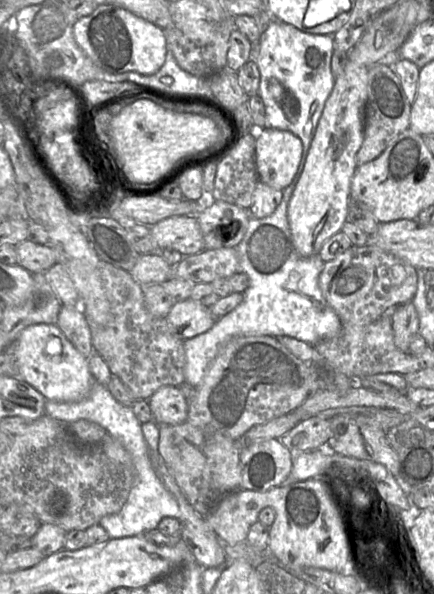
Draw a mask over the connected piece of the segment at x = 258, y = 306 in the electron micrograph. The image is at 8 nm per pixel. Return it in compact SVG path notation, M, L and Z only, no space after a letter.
M307 155L301 156L296 175L289 186L283 190L283 196L276 210L268 217L257 219L250 216L248 229L241 242L236 246L240 263L240 271L250 280L249 287L243 292L242 302L231 312L216 320L206 332L191 339L184 340L186 364L184 369L185 381L196 387L201 382L210 363L218 354L221 346L229 339L238 336L288 336L310 345L331 340L339 336L342 322L333 308L325 300L319 286L319 275L324 262L319 254L302 257L294 248L292 235L287 218L287 208L295 186L303 172Z

